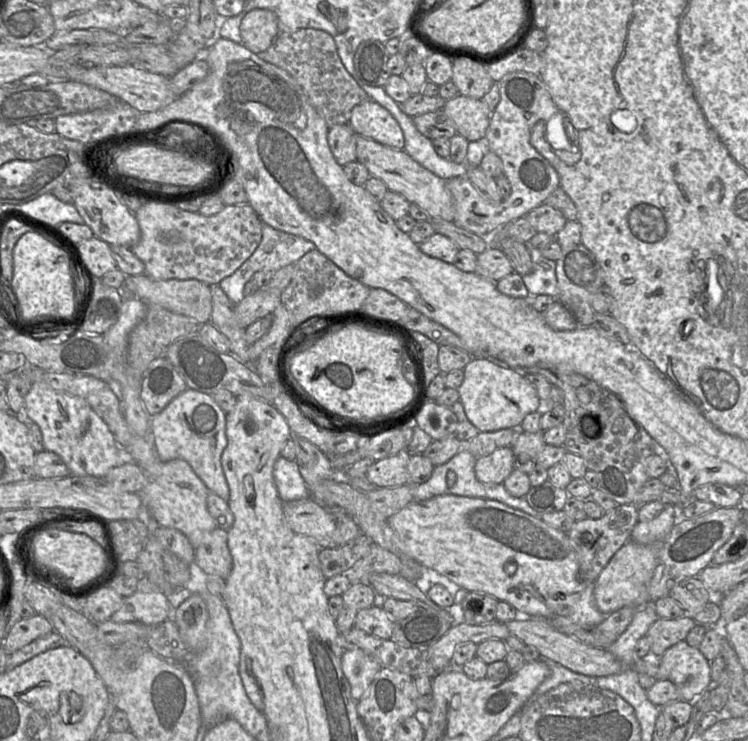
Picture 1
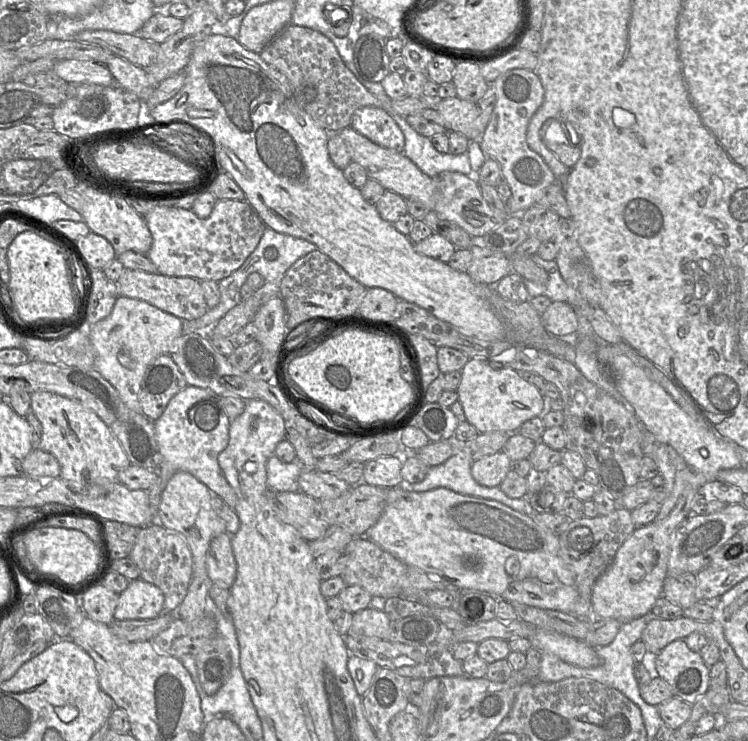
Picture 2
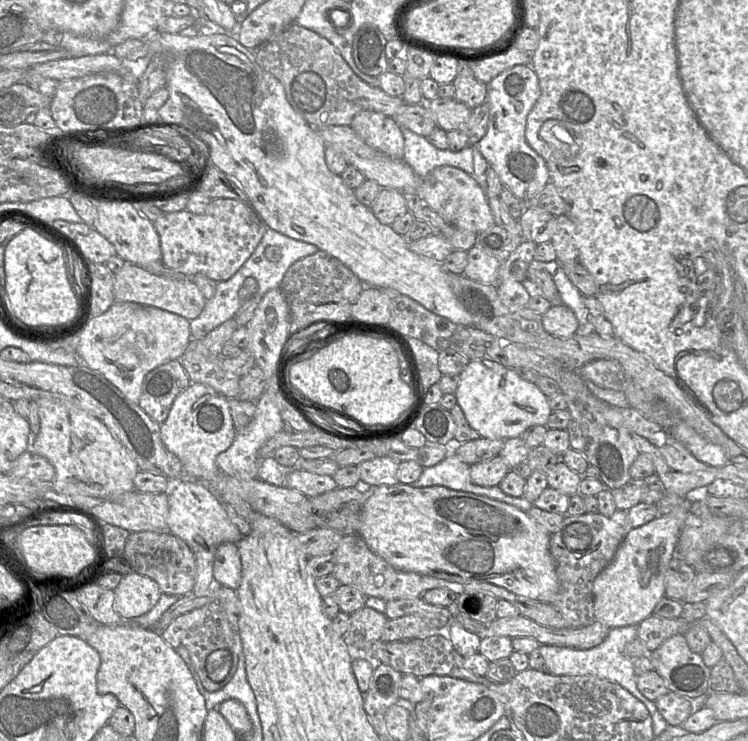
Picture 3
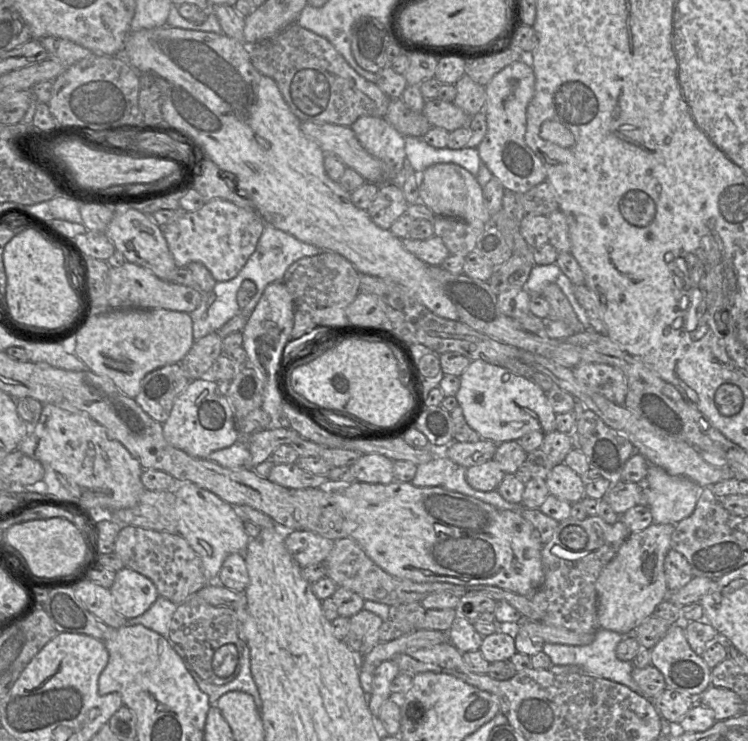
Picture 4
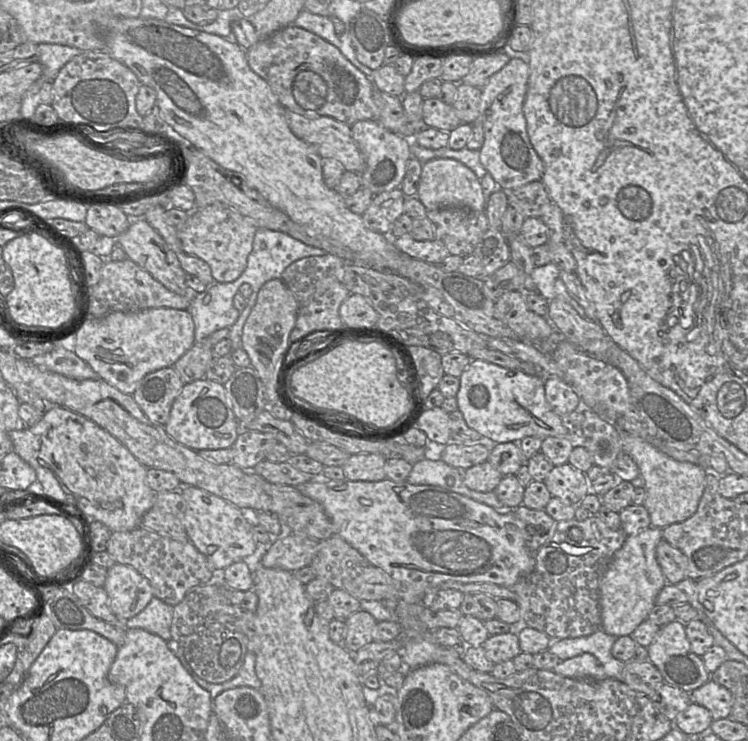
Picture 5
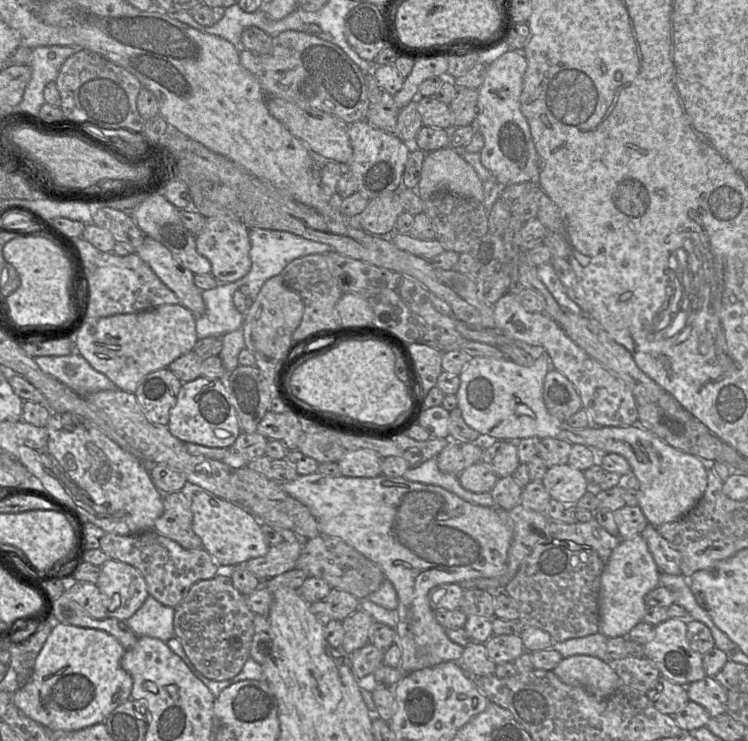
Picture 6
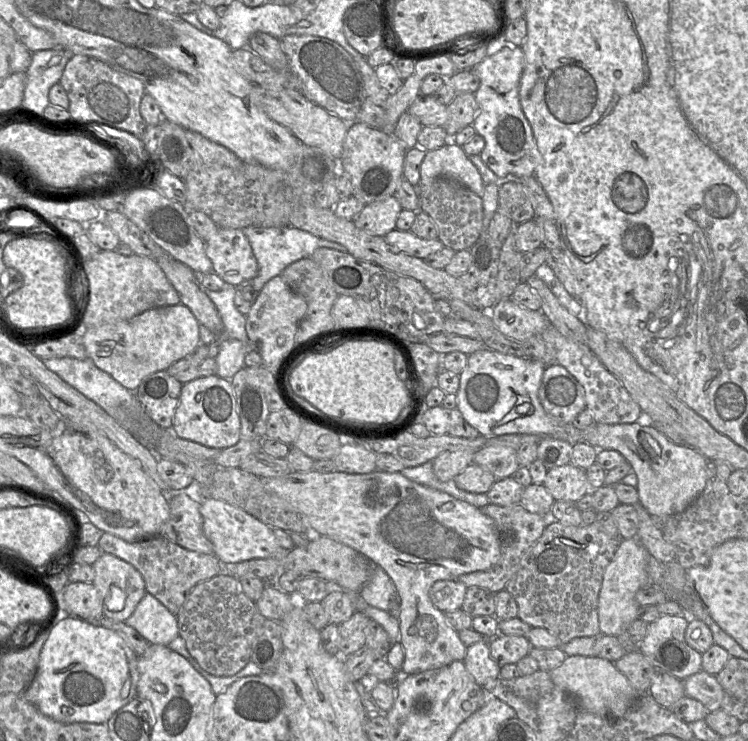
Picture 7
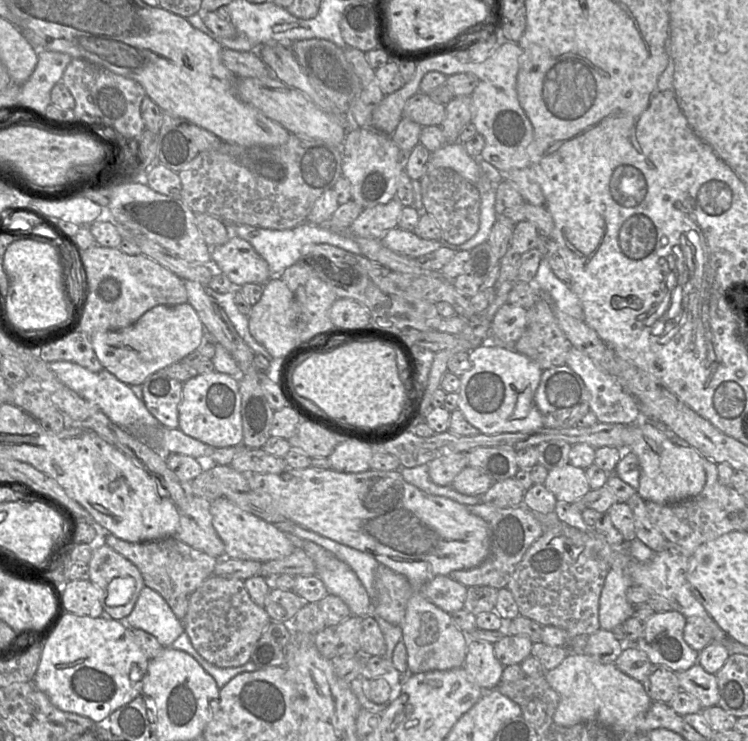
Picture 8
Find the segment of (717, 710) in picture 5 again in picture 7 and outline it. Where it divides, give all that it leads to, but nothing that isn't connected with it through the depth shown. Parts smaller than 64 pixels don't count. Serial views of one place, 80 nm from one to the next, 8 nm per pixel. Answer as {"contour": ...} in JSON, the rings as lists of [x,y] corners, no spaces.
{"contour":[[[701,669],[681,681],[683,681],[685,695],[700,701],[708,712],[721,709],[723,689],[715,675],[706,673]]]}

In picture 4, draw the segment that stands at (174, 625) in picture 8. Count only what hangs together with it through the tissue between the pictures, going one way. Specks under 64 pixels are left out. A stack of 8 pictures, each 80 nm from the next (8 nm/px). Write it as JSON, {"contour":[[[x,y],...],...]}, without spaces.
{"contour":[[[160,596],[142,615],[128,619],[127,625],[142,625],[168,639],[172,617],[178,604]]]}

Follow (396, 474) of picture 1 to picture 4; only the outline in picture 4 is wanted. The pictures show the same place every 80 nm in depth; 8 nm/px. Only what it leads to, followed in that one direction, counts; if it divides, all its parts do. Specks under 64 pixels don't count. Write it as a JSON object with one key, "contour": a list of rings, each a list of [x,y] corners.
{"contour":[[[363,454],[352,466],[356,481],[372,484],[389,484],[394,481],[394,461],[379,454]]]}

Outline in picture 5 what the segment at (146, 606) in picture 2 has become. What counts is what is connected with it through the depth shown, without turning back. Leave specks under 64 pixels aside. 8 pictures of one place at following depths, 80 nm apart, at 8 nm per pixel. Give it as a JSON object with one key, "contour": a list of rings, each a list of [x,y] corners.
{"contour":[[[120,563],[108,569],[103,587],[111,610],[122,620],[139,614],[154,597],[149,580],[133,567]]]}

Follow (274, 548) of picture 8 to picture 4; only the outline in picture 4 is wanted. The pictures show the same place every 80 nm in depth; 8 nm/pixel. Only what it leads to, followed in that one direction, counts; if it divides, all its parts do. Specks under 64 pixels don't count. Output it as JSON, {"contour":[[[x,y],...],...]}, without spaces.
{"contour":[[[178,483],[173,489],[176,496],[178,534],[200,557],[207,585],[218,577],[225,558],[232,553],[243,554],[250,541],[244,529],[239,510],[214,493],[194,483]]]}

